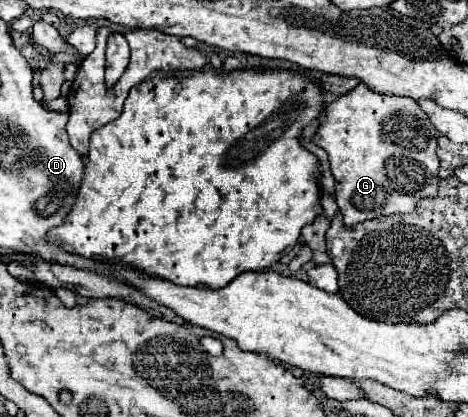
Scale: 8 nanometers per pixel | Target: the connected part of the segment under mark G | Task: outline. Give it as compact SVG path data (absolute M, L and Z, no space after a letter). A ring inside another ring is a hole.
M360 83L328 105L326 121L312 141L330 157L338 209L348 227L382 215L412 213L422 199L438 193L436 129L408 97L376 93Z

